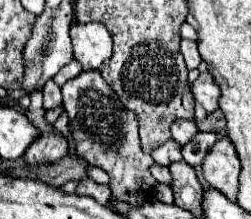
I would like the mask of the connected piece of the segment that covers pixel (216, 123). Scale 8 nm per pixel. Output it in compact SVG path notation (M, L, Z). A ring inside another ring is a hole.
M217 108L215 112L207 114L207 118L203 122L197 122L199 130L209 130L209 132L215 132L215 134L221 134L225 130L225 118L223 118L223 112Z

